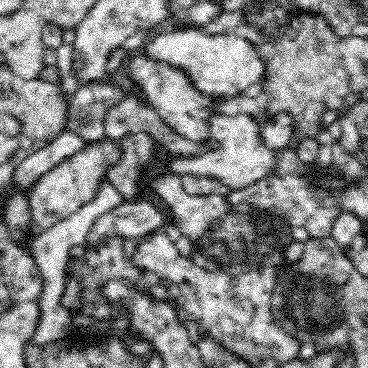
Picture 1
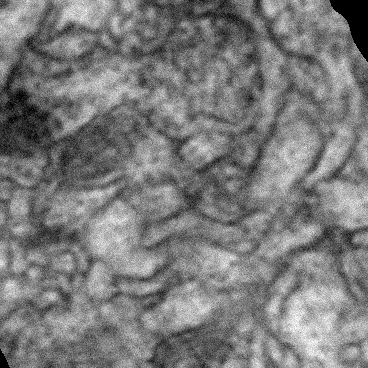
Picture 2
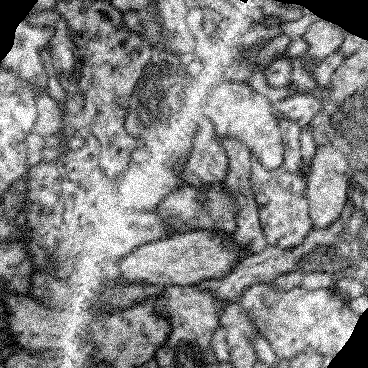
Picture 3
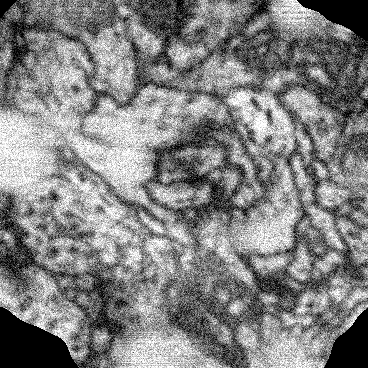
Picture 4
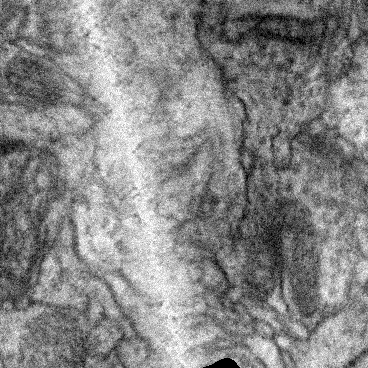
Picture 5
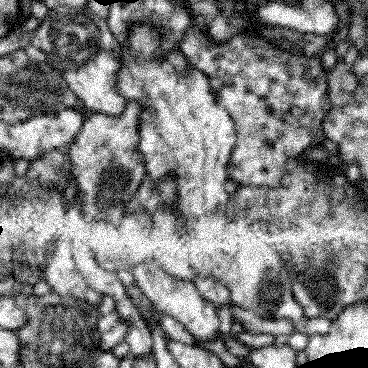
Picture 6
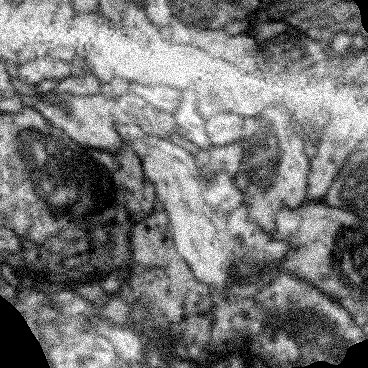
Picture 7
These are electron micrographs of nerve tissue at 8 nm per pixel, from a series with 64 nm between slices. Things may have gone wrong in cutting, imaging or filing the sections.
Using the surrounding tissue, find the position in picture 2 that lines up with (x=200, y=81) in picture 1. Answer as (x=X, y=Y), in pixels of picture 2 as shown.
(x=208, y=280)

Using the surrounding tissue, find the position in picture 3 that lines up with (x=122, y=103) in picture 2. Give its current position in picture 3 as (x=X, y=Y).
(x=117, y=118)

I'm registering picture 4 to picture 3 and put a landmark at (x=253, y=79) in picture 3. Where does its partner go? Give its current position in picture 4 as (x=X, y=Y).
(x=293, y=243)

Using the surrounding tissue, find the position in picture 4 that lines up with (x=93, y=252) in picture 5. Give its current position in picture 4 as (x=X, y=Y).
(x=288, y=139)

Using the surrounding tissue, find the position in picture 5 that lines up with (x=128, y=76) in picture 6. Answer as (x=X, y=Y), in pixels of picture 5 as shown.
(x=131, y=55)

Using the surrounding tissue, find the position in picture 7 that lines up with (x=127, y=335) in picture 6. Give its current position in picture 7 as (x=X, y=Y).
(x=139, y=16)

